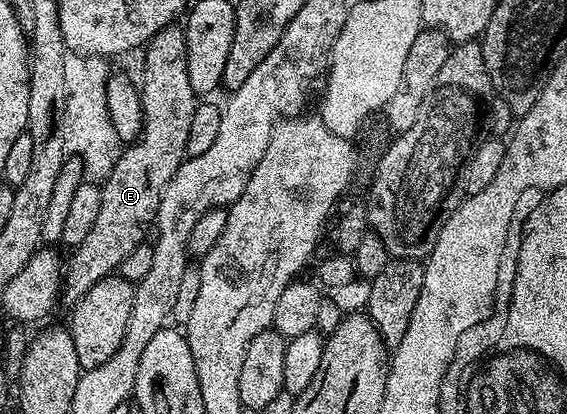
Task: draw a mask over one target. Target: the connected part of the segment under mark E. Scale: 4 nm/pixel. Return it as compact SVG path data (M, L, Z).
M172 23L165 26L159 33L151 38L145 45L145 53L143 56L143 84L141 80L141 91L139 93L139 101L143 103L143 129L139 135L139 139L133 144L128 144L118 153L118 159L115 161L105 180L101 184L101 210L97 214L97 219L93 225L93 230L89 230L89 235L85 237L85 242L81 242L70 253L71 261L66 261L65 275L63 277L63 287L61 296L64 301L74 302L83 297L89 290L93 290L93 286L97 286L97 282L101 282L106 276L112 275L121 266L121 262L125 262L125 258L133 251L133 246L144 243L148 239L147 228L149 229L155 223L155 215L159 209L159 199L165 190L165 186L173 178L173 174L177 174L177 170L182 166L183 161L188 159L187 143L189 142L189 125L193 123L193 114L197 107L197 94L193 90L193 86L189 86L189 66L187 65L187 51L185 50L186 34L184 29L178 23Z

